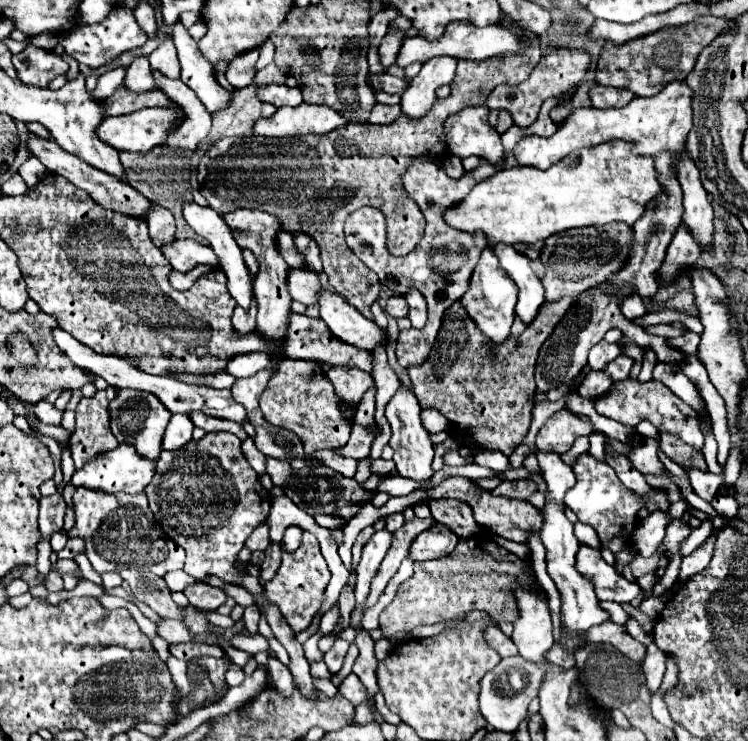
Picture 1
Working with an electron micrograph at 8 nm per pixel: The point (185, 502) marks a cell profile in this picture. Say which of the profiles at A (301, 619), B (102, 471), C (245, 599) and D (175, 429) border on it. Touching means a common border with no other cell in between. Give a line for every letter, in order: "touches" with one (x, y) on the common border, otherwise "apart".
A: touches (277, 607)
B: touches (152, 478)
C: touches (230, 584)
D: touches (177, 449)

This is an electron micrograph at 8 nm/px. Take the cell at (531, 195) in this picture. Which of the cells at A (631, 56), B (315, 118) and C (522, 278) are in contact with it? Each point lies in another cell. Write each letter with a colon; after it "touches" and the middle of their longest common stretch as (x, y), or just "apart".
A: apart
B: apart
C: touches (503, 243)

